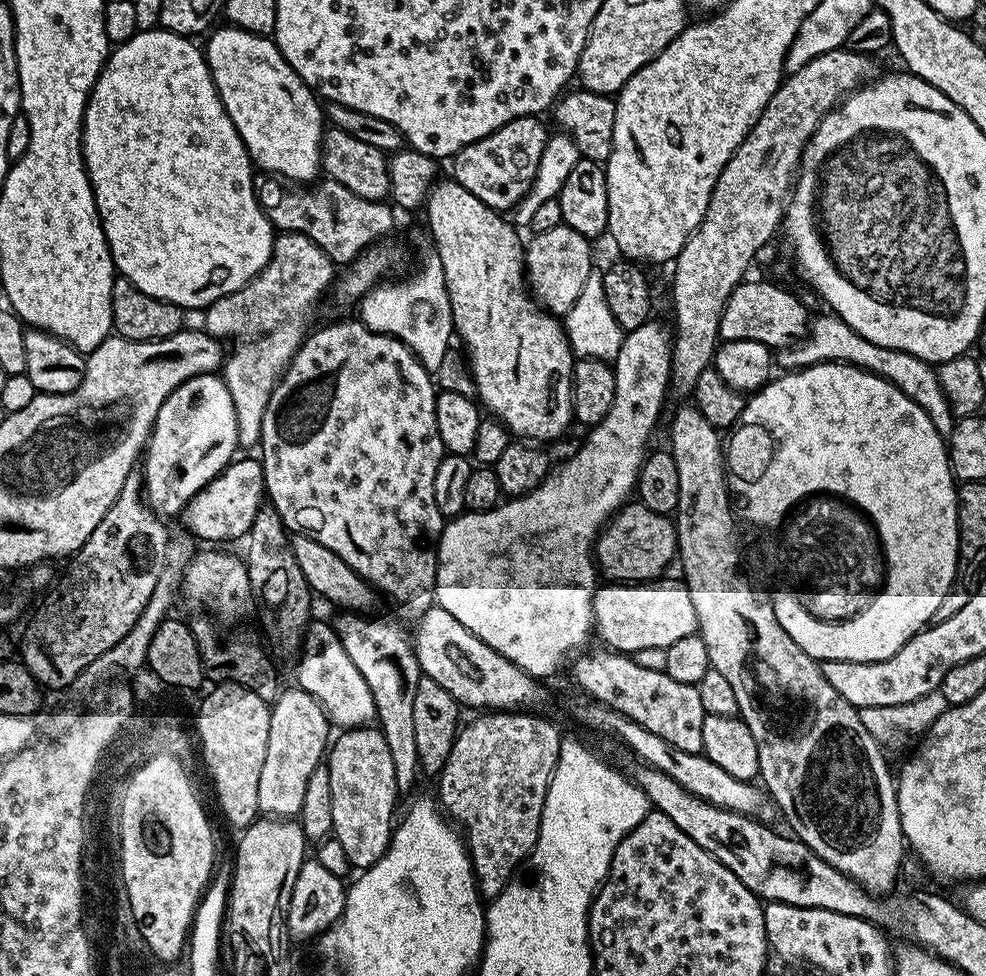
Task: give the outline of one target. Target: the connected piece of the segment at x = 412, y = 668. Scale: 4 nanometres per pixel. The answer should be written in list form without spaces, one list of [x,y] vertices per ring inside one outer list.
[[[340,614],[334,620],[334,627],[342,646],[346,646],[346,654],[350,654],[350,662],[358,666],[358,674],[366,678],[366,686],[370,686],[370,694],[374,698],[376,707],[375,723],[380,733],[386,738],[386,746],[390,746],[390,758],[394,758],[394,782],[401,793],[408,792],[416,784],[416,776],[420,772],[418,762],[418,746],[414,735],[414,690],[418,690],[418,682],[421,678],[420,663],[416,652],[412,648],[409,633],[404,633],[400,624],[392,620],[368,620],[364,614]]]

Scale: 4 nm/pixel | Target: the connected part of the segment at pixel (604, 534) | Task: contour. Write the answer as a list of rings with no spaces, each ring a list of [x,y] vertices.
[[[629,502],[608,521],[600,530],[594,545],[594,559],[596,567],[601,573],[608,575],[612,582],[652,582],[668,568],[668,563],[677,559],[676,525],[671,519],[662,514],[654,514],[645,504]]]

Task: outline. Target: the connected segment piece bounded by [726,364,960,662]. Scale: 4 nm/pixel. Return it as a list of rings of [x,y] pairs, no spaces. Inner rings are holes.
[[[815,364],[809,368],[788,370],[780,375],[784,376],[769,379],[762,388],[753,391],[747,397],[739,421],[731,429],[732,437],[729,440],[727,437],[726,440],[726,479],[729,493],[736,499],[735,511],[748,512],[752,520],[776,520],[776,516],[780,516],[780,512],[784,512],[784,508],[788,508],[788,504],[792,504],[792,500],[800,496],[800,492],[809,492],[811,488],[836,488],[836,492],[848,492],[848,496],[860,500],[860,504],[864,504],[864,508],[868,508],[868,512],[872,512],[872,516],[880,520],[880,532],[884,532],[884,540],[888,540],[888,552],[892,552],[892,584],[887,594],[880,596],[880,600],[876,600],[876,608],[872,608],[872,612],[864,612],[864,616],[860,616],[856,624],[844,624],[844,628],[828,628],[828,624],[816,624],[816,620],[804,616],[804,608],[800,608],[800,604],[796,604],[796,600],[792,600],[790,594],[776,592],[773,595],[774,598],[771,597],[770,603],[778,618],[778,626],[782,626],[782,630],[786,630],[786,634],[790,634],[790,638],[794,638],[794,642],[798,642],[798,646],[802,646],[802,650],[806,650],[806,654],[810,654],[817,662],[821,660],[849,660],[850,662],[885,660],[890,658],[890,654],[898,654],[898,650],[902,650],[902,646],[906,646],[906,642],[910,642],[914,634],[918,634],[933,623],[934,610],[942,606],[946,594],[952,588],[952,581],[956,578],[960,558],[960,531],[956,517],[957,485],[954,483],[945,437],[940,436],[938,430],[934,430],[934,422],[926,418],[926,410],[922,410],[922,406],[906,398],[906,394],[902,394],[898,386],[894,386],[889,380],[884,380],[880,376],[875,376],[873,372],[867,372],[865,368],[856,368],[853,364]]]

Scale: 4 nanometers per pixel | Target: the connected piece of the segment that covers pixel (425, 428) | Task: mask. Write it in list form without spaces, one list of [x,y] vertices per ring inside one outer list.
[[[352,318],[342,321],[341,324],[328,324],[325,328],[318,328],[296,351],[284,375],[280,377],[276,388],[270,394],[270,402],[266,406],[258,445],[264,466],[264,491],[270,501],[270,507],[278,510],[289,533],[309,536],[314,538],[314,542],[322,542],[326,550],[334,550],[334,554],[338,554],[338,558],[342,558],[342,562],[346,562],[350,570],[354,570],[373,588],[383,595],[385,592],[390,599],[397,600],[402,607],[409,608],[410,611],[416,612],[415,614],[423,614],[434,604],[436,549],[446,523],[445,517],[441,516],[434,502],[434,474],[438,470],[438,462],[446,455],[434,414],[437,385],[432,385],[433,377],[420,365],[419,358],[401,340],[371,332],[365,324],[360,323],[359,319]]]

